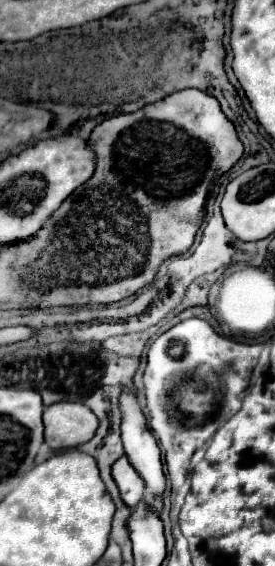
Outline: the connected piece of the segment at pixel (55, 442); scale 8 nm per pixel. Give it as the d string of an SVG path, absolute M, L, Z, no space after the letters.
M53 403L43 413L45 441L51 449L71 449L95 435L97 417L83 403Z

